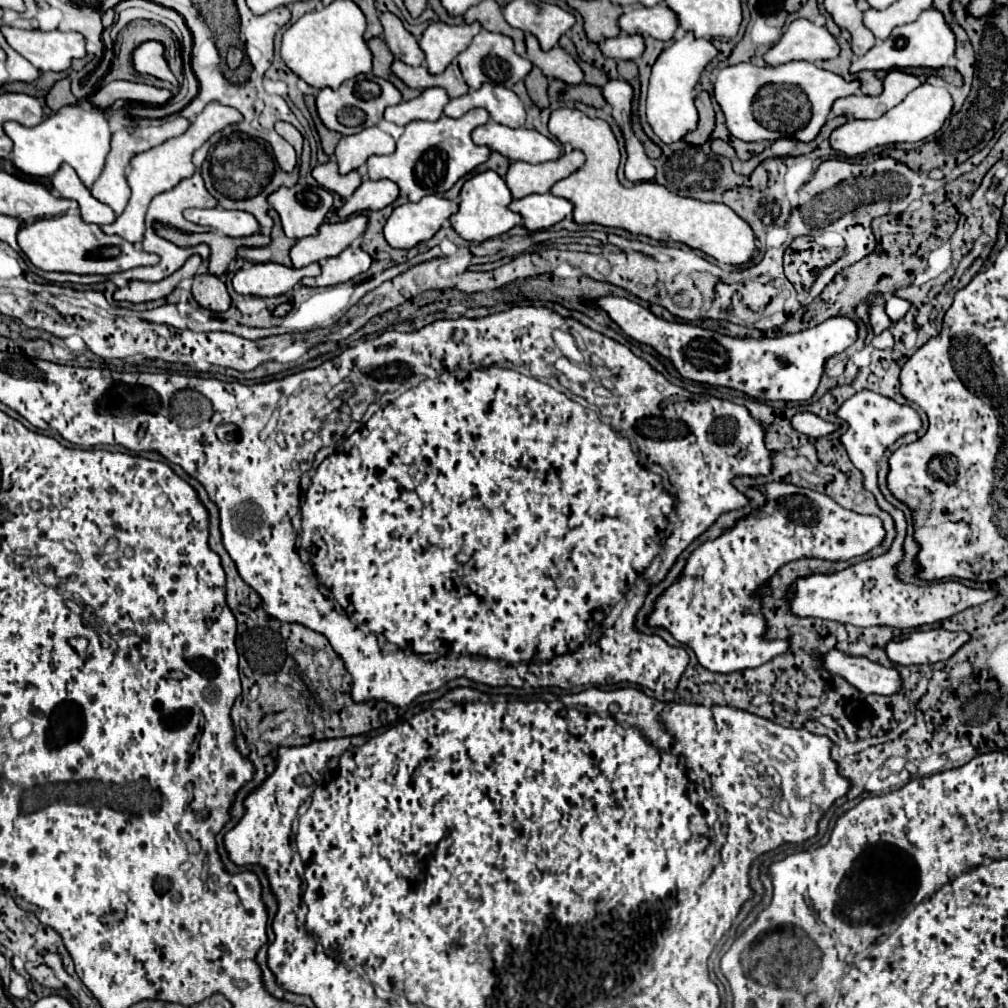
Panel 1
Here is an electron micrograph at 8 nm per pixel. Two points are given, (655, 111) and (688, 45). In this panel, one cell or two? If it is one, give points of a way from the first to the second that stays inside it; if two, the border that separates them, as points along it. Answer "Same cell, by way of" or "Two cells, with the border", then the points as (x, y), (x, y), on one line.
Same cell, by way of (672, 78)

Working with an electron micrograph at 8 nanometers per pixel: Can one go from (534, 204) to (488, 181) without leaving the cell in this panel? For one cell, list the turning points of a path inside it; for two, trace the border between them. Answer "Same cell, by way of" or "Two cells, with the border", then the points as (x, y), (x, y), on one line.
Two cells, with the border (513, 199), (509, 208), (514, 213), (520, 214), (522, 216), (523, 225)

